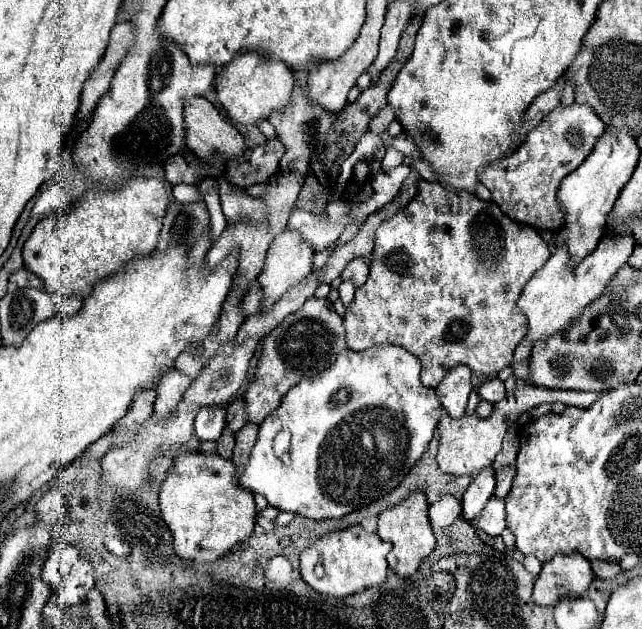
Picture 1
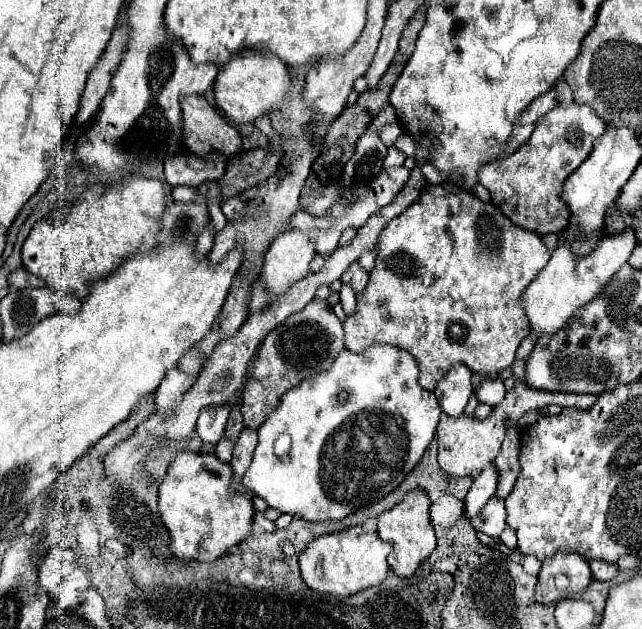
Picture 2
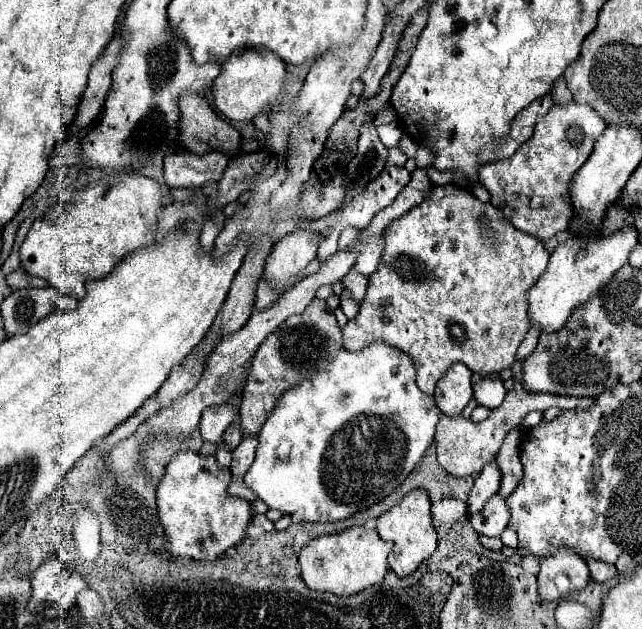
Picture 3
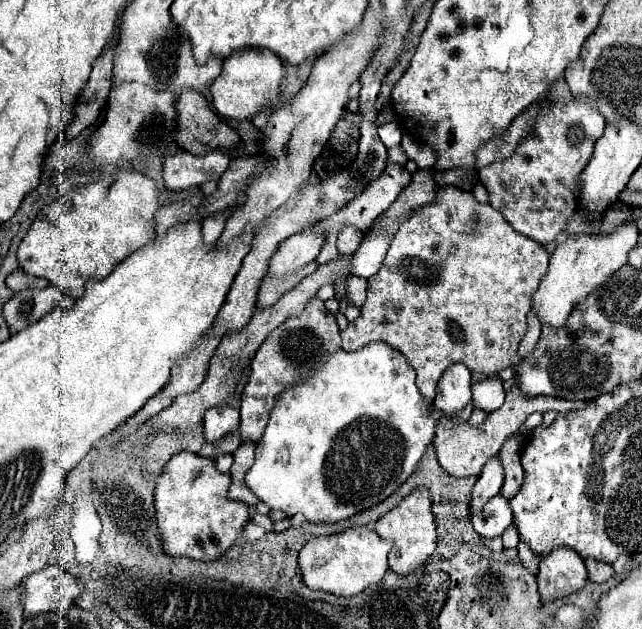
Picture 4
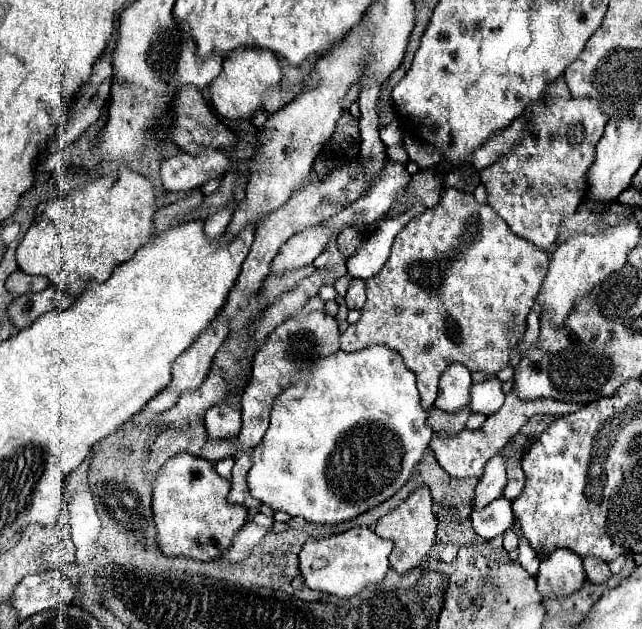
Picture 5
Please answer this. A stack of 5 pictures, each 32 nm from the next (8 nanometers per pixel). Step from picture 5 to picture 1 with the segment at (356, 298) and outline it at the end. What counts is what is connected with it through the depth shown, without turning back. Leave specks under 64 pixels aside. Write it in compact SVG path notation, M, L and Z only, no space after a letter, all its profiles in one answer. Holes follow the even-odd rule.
M360 258L352 260L346 266L346 270L342 272L342 280L352 280L354 286L360 288L360 284L364 284L364 280L368 280L368 266Z

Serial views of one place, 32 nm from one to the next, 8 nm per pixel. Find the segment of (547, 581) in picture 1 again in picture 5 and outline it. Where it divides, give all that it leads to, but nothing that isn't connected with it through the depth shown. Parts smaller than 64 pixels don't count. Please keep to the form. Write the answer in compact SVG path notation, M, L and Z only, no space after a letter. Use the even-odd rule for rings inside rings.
M560 548L540 560L540 570L536 574L538 592L542 598L568 596L576 592L586 580L582 558L574 552Z

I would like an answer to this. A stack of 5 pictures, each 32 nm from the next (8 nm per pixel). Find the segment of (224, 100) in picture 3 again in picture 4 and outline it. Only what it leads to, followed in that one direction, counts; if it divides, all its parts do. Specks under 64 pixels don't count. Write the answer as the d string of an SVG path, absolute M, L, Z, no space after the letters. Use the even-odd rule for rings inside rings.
M242 48L232 52L222 64L222 74L212 82L212 104L224 118L230 120L250 120L256 112L266 110L268 98L278 92L284 78L284 68L274 52L258 48Z

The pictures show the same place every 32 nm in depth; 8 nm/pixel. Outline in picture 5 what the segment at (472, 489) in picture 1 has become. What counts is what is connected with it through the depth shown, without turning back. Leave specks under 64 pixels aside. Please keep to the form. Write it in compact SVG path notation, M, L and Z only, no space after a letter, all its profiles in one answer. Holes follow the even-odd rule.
M500 452L488 460L488 464L484 468L484 476L480 478L480 482L476 486L474 508L480 510L486 504L490 504L492 500L498 500L504 496L504 484L508 484L508 476L504 472L504 456L506 454Z

